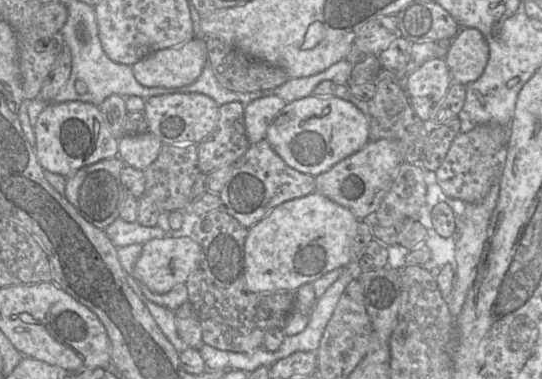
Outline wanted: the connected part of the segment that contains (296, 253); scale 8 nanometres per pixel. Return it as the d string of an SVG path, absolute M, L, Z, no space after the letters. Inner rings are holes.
M318 192L288 200L272 209L264 218L248 228L244 244L245 283L252 292L291 291L312 283L327 272L353 261L352 243L359 219L346 207Z

